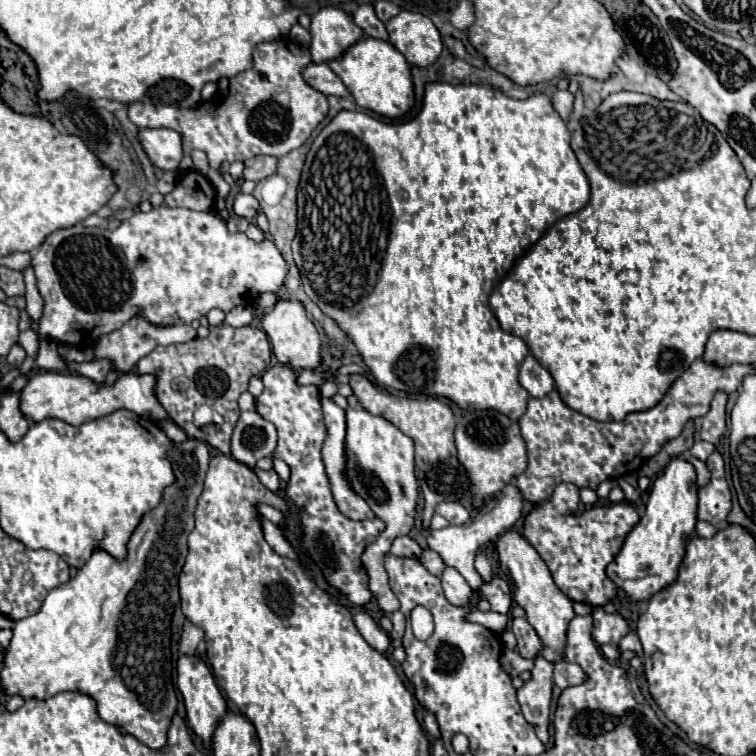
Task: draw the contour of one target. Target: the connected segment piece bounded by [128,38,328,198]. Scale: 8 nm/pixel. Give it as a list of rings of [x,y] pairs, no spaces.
[[[290,38],[262,42],[254,50],[254,66],[246,72],[240,72],[240,76],[222,80],[212,100],[202,102],[196,108],[134,102],[128,106],[128,118],[138,128],[170,128],[178,132],[182,136],[186,154],[192,150],[204,150],[210,160],[207,178],[212,182],[216,195],[226,198],[231,188],[218,173],[218,166],[222,162],[248,160],[258,154],[282,158],[300,148],[326,118],[326,96],[308,86],[302,78],[302,70],[310,62],[308,48],[292,42]]]

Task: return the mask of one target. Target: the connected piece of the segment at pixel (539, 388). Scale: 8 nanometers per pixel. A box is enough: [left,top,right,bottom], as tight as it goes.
[520,354,554,398]

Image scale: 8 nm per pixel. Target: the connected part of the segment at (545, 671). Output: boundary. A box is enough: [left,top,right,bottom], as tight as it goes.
[518,654,554,742]

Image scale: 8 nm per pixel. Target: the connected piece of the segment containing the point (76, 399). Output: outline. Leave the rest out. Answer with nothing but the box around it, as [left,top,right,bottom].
[20,372,164,426]

